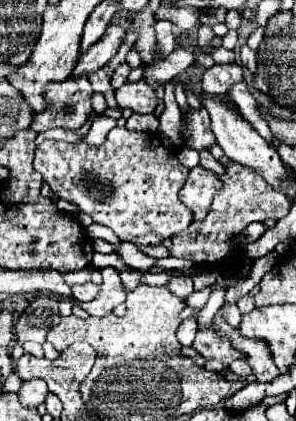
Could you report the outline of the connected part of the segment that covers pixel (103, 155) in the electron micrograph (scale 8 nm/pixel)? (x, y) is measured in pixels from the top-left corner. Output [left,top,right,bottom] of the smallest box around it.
[34,127,192,247]

